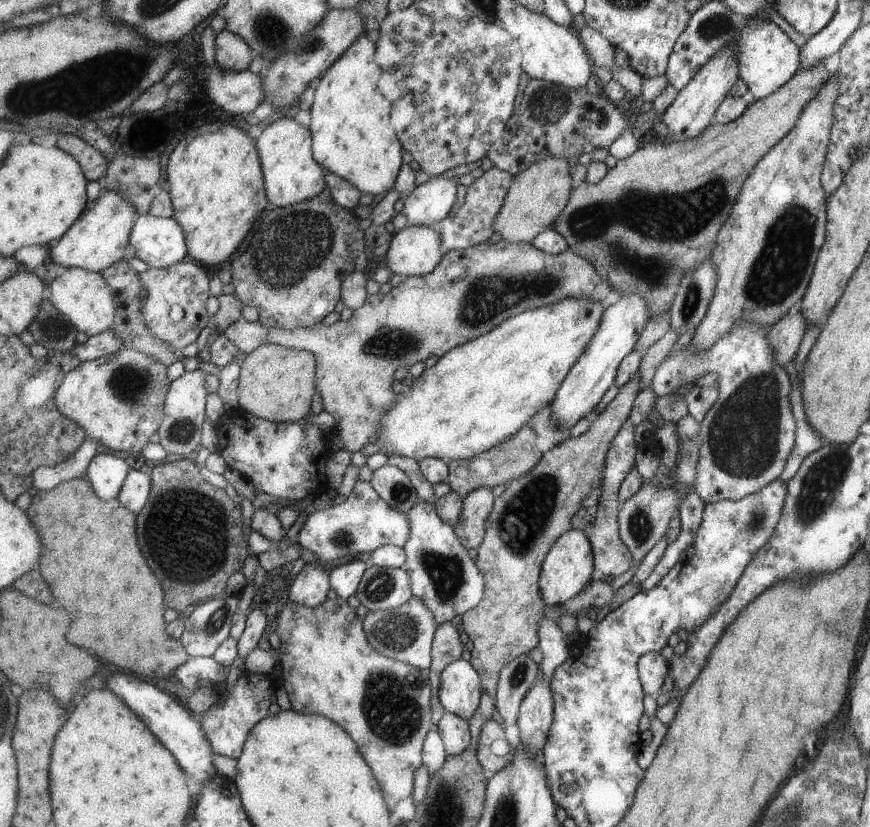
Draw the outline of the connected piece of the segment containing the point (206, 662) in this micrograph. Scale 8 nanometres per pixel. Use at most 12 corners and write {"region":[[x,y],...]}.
{"region":[[190,657],[174,676],[187,693],[199,680],[214,685],[223,679],[212,657]]}

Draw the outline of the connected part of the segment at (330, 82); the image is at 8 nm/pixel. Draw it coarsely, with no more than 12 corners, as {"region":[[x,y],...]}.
{"region":[[361,35],[320,76],[311,156],[378,199],[401,167]]}

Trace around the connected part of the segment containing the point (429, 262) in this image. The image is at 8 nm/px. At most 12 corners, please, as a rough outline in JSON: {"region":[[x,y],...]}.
{"region":[[405,225],[384,256],[392,275],[427,275],[443,256],[437,227]]}

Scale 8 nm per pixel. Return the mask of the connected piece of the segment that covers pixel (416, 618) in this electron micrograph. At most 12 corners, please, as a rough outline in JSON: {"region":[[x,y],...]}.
{"region":[[419,597],[367,612],[367,644],[411,668],[431,663],[433,616]]}

